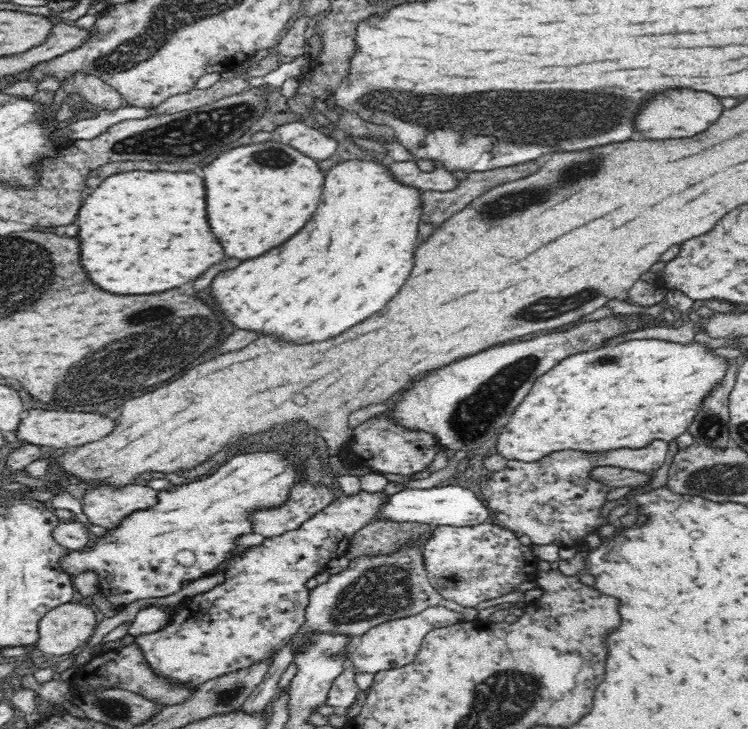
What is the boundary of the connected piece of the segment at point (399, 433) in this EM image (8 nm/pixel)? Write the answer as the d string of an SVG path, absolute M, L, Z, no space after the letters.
M384 412L378 414L354 428L352 440L346 444L344 460L349 460L352 468L372 468L379 474L403 474L413 475L422 472L440 450L440 444L436 437L426 431L404 429L394 421L394 418Z

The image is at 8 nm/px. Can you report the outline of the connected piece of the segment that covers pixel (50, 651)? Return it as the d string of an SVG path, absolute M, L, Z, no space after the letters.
M70 602L56 606L40 619L36 648L53 661L71 656L87 645L98 623L90 607Z

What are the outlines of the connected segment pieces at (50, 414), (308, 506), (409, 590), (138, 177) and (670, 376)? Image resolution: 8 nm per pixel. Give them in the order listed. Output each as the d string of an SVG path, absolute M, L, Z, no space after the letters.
M29 410L28 416L20 421L17 426L17 438L26 443L40 446L52 446L52 448L78 447L86 442L100 440L108 436L116 428L116 422L100 416L100 414L88 414L88 412L66 412L61 410Z
M298 481L292 485L288 500L281 505L273 509L252 511L252 531L261 538L272 538L297 530L308 519L324 510L334 498L336 496L328 486Z
M419 539L414 545L409 545L405 547L402 551L396 552L392 555L385 555L385 556L362 556L361 558L354 559L350 561L350 564L347 566L346 569L342 570L338 574L331 576L325 584L320 584L316 586L313 590L309 592L309 602L308 606L306 606L305 612L305 621L303 625L299 628L299 632L325 632L326 634L341 634L342 636L354 636L358 638L360 635L368 632L370 628L374 628L374 626L378 626L378 624L382 624L383 622L390 622L390 620L398 620L398 618L406 618L406 616L414 616L414 614L420 614L426 608L430 608L432 606L440 606L440 600L442 600L442 596L437 593L437 591L429 585L429 579L427 576L427 570L424 564L422 564L422 557L421 557L421 550L420 545L418 542L422 542L424 539Z
M130 170L112 174L84 200L78 214L82 266L102 290L114 294L154 294L178 288L224 258L224 250L206 220L204 180L194 172Z
M656 338L633 339L573 354L536 378L530 394L518 404L508 424L498 432L497 452L508 460L536 462L558 450L596 452L628 446L644 448L652 440L670 442L688 430L704 398L724 378L728 370L726 360L700 342L678 344Z

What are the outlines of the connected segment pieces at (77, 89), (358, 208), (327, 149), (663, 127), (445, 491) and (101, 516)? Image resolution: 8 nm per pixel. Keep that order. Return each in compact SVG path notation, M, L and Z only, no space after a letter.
M83 72L72 74L68 80L61 83L55 94L55 102L62 103L68 94L80 95L98 111L116 110L126 105L122 96L103 80Z
M356 159L353 161L342 162L336 164L334 168L328 170L326 174L326 184L324 184L324 196L322 202L318 206L318 210L312 214L312 218L306 222L306 226L294 234L288 242L284 242L284 246L278 246L274 250L268 250L266 254L262 254L260 258L252 258L252 260L244 260L240 266L232 268L232 270L224 270L220 272L214 282L212 282L212 298L218 304L218 308L224 312L224 316L242 330L256 330L262 334L278 334L278 338L284 340L292 340L292 342L320 342L320 340L328 340L332 336L338 336L340 332L348 330L350 326L362 322L364 318L376 314L378 310L382 310L396 294L398 290L404 286L404 282L410 276L410 270L414 268L414 250L416 250L416 238L418 238L420 216L422 214L422 201L420 201L420 193L416 187L406 185L394 179L394 175L388 169L389 162L377 159Z
M303 120L277 126L274 134L282 138L284 144L300 150L314 160L326 160L336 152L336 139L324 135L320 129L309 126Z
M688 88L678 90L666 90L656 94L652 100L648 100L636 114L636 122L633 127L642 132L640 136L644 140L666 140L666 138L690 138L700 132L704 132L710 124L714 124L722 116L722 104L716 96L706 92L696 92Z
M459 485L432 487L428 489L404 489L386 500L378 510L374 520L388 519L391 522L416 522L421 525L438 526L477 526L488 522L491 511L486 503L478 499L472 491Z
M130 483L121 487L100 485L88 489L79 501L90 523L114 530L132 511L146 510L157 502L157 491L148 485Z

